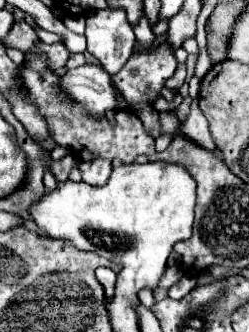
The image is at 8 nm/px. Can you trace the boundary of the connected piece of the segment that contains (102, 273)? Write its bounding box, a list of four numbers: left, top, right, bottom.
[96,267,116,303]

